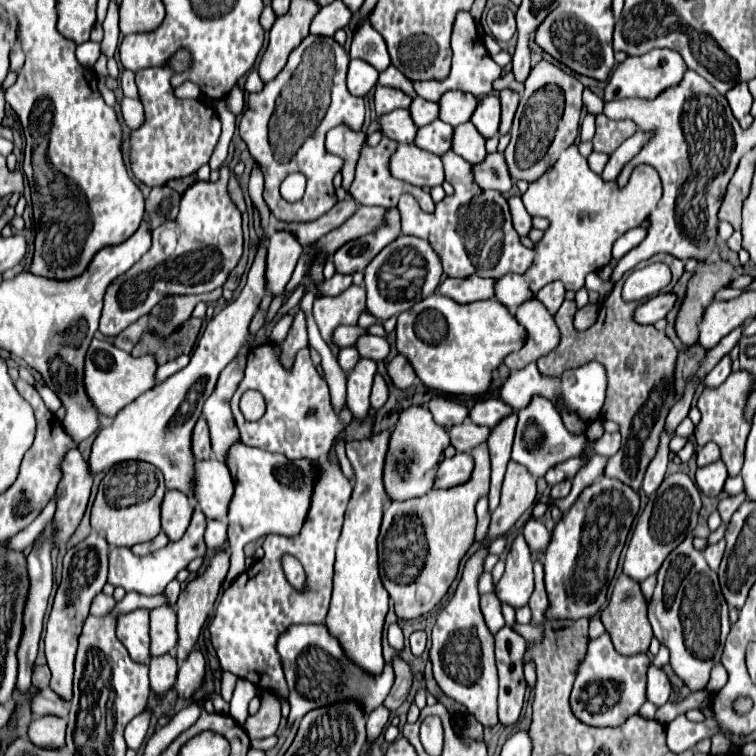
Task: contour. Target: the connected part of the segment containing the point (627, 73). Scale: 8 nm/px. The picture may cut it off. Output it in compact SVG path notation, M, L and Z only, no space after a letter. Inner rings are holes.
M652 49L646 55L640 57L628 57L622 61L604 87L604 101L624 99L624 97L656 97L656 93L662 93L668 85L674 85L684 75L684 61L682 57L672 49Z

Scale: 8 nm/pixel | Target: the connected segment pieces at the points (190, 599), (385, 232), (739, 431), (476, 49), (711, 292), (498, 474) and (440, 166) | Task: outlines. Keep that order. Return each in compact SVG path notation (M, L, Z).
M218 551L218 553L212 557L210 567L206 569L206 573L198 575L196 579L192 579L192 581L186 585L186 589L180 593L178 601L176 601L176 607L174 607L174 609L176 609L176 615L178 615L178 645L176 645L174 657L178 659L178 663L186 661L186 657L190 655L190 651L194 649L194 645L196 645L196 641L198 641L198 637L200 637L200 631L202 631L206 619L208 619L208 613L210 613L212 607L214 607L214 601L216 601L216 597L218 597L218 589L220 589L220 585L222 585L222 581L224 581L224 575L226 575L224 565L228 565L228 559L230 559L230 555L228 555L226 551Z
M396 207L388 211L388 225L378 229L372 235L354 239L344 243L334 255L332 261L336 265L338 273L356 273L364 271L366 265L388 245L396 235L400 233L400 213L396 213Z
M738 369L738 371L732 371L720 387L704 387L696 403L702 413L702 419L694 429L696 443L698 447L704 447L708 441L714 441L722 451L722 461L726 463L730 477L736 477L744 465L744 445L750 433L750 421L746 419L744 409L752 389L754 389L754 375L744 369Z
M460 11L454 19L454 29L452 29L452 71L444 81L416 81L414 89L416 93L426 99L426 101L440 101L440 97L446 91L466 91L472 93L476 97L484 97L488 93L492 93L492 83L500 77L502 69L500 65L494 63L494 59L490 57L490 53L484 47L484 41L476 29L476 21L472 19L472 15L468 11Z
M714 261L704 265L690 281L686 299L676 319L676 333L686 347L698 345L700 319L706 307L714 301L714 295L726 289L734 279L734 267L726 261Z
M516 413L512 417L506 417L492 429L492 437L488 437L488 449L490 449L490 463L492 463L492 483L488 491L488 509L494 511L500 501L500 487L506 473L506 465L510 461L510 449L514 439L514 427L516 427Z
M398 145L392 155L390 169L394 177L416 187L436 187L444 183L444 163L438 155L428 153L416 145Z

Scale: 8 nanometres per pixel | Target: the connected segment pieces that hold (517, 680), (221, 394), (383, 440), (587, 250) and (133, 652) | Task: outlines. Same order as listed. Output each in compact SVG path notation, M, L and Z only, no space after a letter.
M502 627L496 633L496 667L500 677L498 717L502 725L516 723L524 705L524 653L526 641L512 627Z
M242 351L232 363L228 363L224 373L220 373L214 393L204 403L204 417L208 419L212 433L212 457L224 463L228 459L230 447L236 441L240 441L240 433L236 429L230 411L230 399L236 391L236 385L244 377L244 365L246 365L246 351Z
M390 433L374 435L364 441L348 441L346 455L354 467L354 491L346 509L344 527L336 543L336 565L334 565L334 591L330 601L330 611L324 625L328 633L338 639L344 655L360 667L366 675L380 675L384 671L382 657L382 627L388 613L388 593L382 587L378 575L378 531L382 521L384 503L388 495L382 485L384 453L388 449Z
M570 145L522 195L530 215L546 217L550 221L544 239L534 247L536 261L526 273L532 291L540 291L540 287L550 281L562 281L566 289L578 291L590 271L602 269L612 259L614 241L628 229L642 225L660 197L662 185L654 167L638 165L630 175L628 185L618 187L616 181L604 181L596 175L580 155L578 145Z
M136 609L132 613L118 615L116 635L128 649L130 657L138 663L148 663L148 609Z

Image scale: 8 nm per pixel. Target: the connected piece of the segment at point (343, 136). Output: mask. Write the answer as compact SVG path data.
M338 125L326 133L326 151L332 155L340 155L346 161L346 165L342 169L342 177L344 177L342 187L346 193L348 193L348 187L352 185L352 179L354 179L354 167L356 167L354 163L358 161L358 151L362 147L364 137L366 135L362 131L354 133L346 125Z

